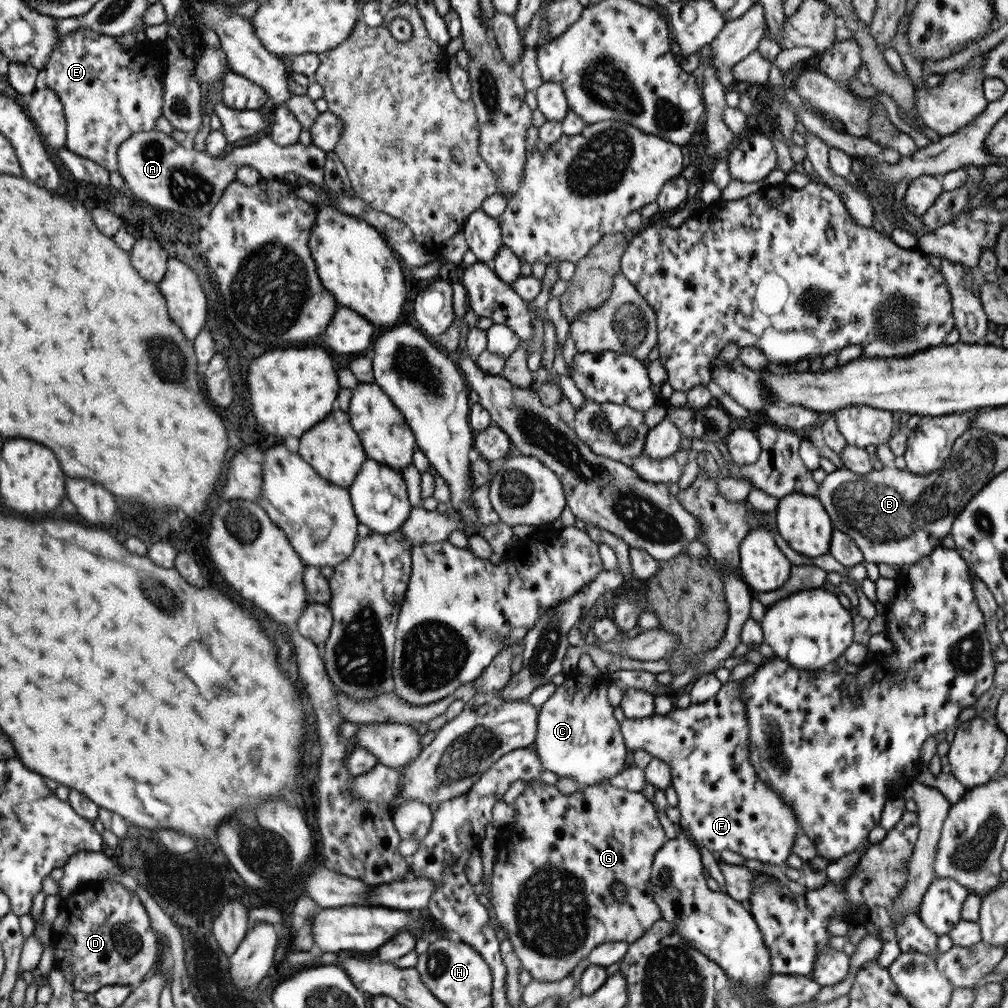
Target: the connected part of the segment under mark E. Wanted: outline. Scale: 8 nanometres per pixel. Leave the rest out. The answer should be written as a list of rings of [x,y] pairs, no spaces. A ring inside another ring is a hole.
[[[78,28],[61,35],[46,65],[41,71],[40,81],[53,89],[61,102],[66,123],[64,147],[81,158],[88,158],[94,164],[104,167],[107,172],[117,171],[117,147],[123,140],[137,132],[154,130],[155,120],[163,116],[163,94],[161,81],[166,71],[166,41],[137,42],[133,47],[121,49],[115,36],[105,36],[87,28]]]

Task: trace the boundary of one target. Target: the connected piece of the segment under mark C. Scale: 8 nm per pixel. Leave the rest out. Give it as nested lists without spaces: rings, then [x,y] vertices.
[[[575,670],[556,686],[553,694],[538,708],[532,745],[541,766],[557,774],[558,778],[573,778],[579,790],[591,785],[617,782],[618,772],[624,770],[625,756],[630,753],[624,745],[620,723],[613,717],[613,707],[606,697],[610,684],[612,682],[607,675],[604,678],[601,674],[589,676]]]

